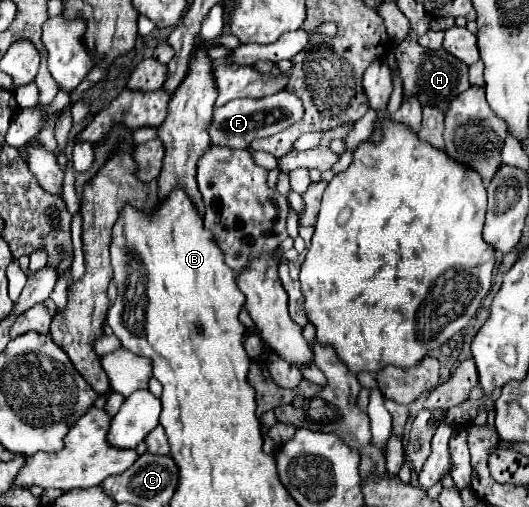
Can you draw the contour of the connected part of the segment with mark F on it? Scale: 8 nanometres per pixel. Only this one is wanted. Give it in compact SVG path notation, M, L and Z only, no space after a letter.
M279 91L279 93L263 97L263 99L233 99L227 105L215 109L209 135L211 135L211 143L247 149L253 139L271 137L271 135L295 125L297 121L301 121L301 117L303 117L303 103L291 91Z

